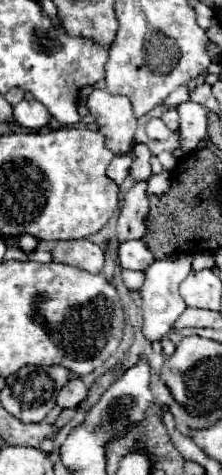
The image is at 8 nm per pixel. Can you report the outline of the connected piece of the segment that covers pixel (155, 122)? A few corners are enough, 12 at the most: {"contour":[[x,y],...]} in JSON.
{"contour":[[162,119],[146,123],[146,135],[150,139],[166,141],[172,131]]}

